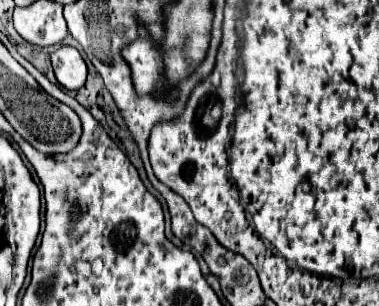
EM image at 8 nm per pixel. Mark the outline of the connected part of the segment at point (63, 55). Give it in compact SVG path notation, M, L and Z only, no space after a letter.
M60 47L50 55L58 83L68 91L78 91L86 83L86 63L74 47Z

